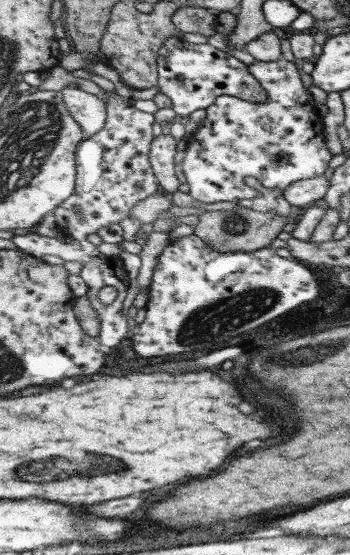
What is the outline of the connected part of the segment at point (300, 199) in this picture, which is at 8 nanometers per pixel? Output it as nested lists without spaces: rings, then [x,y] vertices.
[[[328,174],[291,182],[282,191],[283,198],[291,207],[304,209],[312,202],[322,199],[329,186]]]

